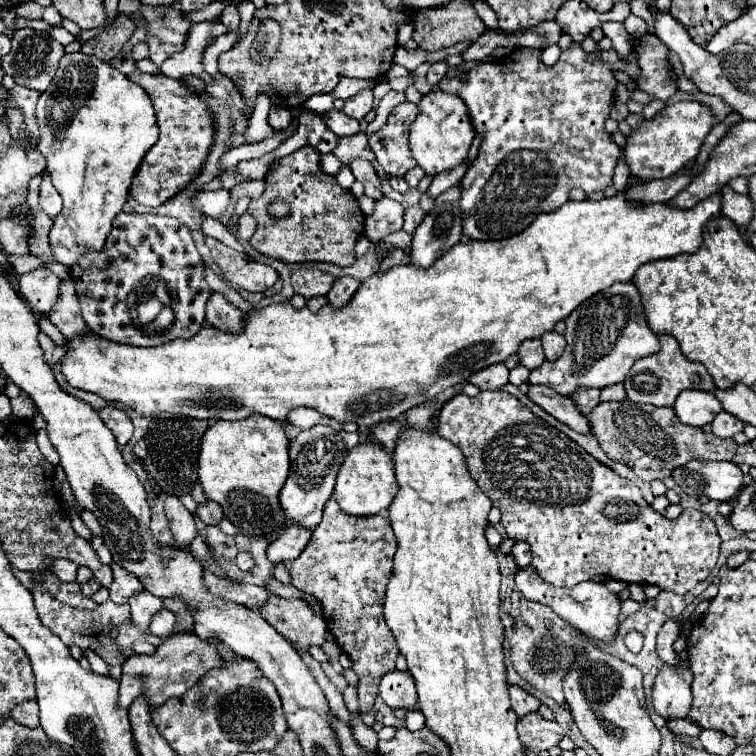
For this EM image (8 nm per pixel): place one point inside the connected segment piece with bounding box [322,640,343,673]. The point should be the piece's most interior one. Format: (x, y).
(333, 651)

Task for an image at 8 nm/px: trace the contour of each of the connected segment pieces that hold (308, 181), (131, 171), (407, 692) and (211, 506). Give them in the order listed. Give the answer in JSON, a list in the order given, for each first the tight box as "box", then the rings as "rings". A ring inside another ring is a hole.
[{"box":[248,146,364,266],"rings":[[[304,146],[298,152],[292,152],[290,156],[272,164],[270,174],[266,176],[264,194],[252,200],[248,206],[248,212],[258,222],[250,244],[260,254],[288,264],[332,262],[338,266],[350,266],[356,260],[354,244],[364,230],[364,218],[352,192],[338,186],[334,176],[324,174],[318,160],[320,152]],[[276,198],[284,198],[284,202],[290,204],[292,214],[288,218],[276,220],[268,214],[266,208]]]},{"box":[36,52,158,266],"rings":[[[74,52],[62,56],[56,78],[48,90],[40,94],[36,120],[40,128],[36,150],[46,158],[46,172],[64,200],[64,208],[50,230],[50,246],[56,262],[72,266],[88,248],[104,248],[108,232],[112,230],[112,220],[128,200],[134,174],[138,172],[148,148],[158,140],[154,108],[148,94],[114,66],[96,56]]]},{"box":[380,670,416,708],"rings":[[[392,670],[382,676],[380,696],[390,708],[414,708],[416,706],[416,686],[408,672]]]},{"box":[198,500,224,526],"rings":[[[208,500],[206,504],[198,506],[198,518],[200,518],[206,526],[218,526],[218,524],[220,524],[220,520],[224,518],[224,514],[222,514],[220,504],[216,504],[216,502]]]}]

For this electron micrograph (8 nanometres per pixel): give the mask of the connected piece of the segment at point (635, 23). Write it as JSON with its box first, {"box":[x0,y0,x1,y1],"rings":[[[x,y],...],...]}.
{"box":[624,14,646,38],"rings":[[[630,14],[626,20],[624,20],[624,28],[630,36],[634,38],[640,38],[640,36],[646,36],[646,22],[634,14]]]}

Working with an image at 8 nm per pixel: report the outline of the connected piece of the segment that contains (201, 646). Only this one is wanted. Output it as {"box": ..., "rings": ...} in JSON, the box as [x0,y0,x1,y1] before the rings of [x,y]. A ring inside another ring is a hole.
{"box":[118,632,224,708],"rings":[[[174,632],[170,634],[154,654],[150,656],[130,656],[122,664],[122,680],[120,680],[120,698],[118,704],[120,708],[130,708],[132,700],[138,694],[144,694],[150,706],[160,706],[168,698],[182,696],[188,688],[192,688],[204,672],[212,668],[224,666],[224,658],[220,656],[220,650],[216,644],[200,640],[194,632]]]}

